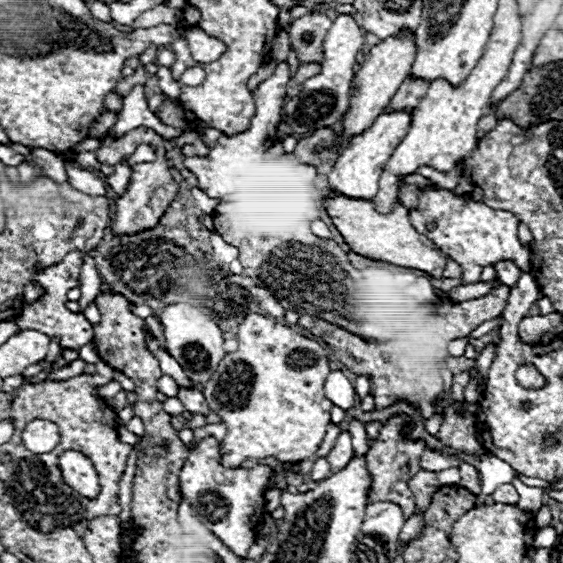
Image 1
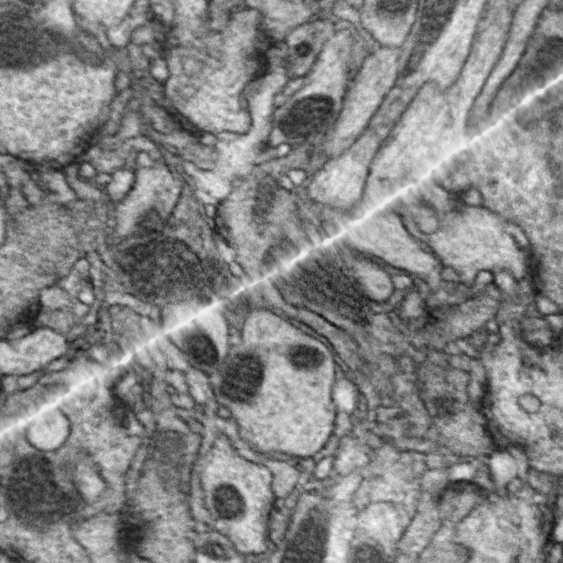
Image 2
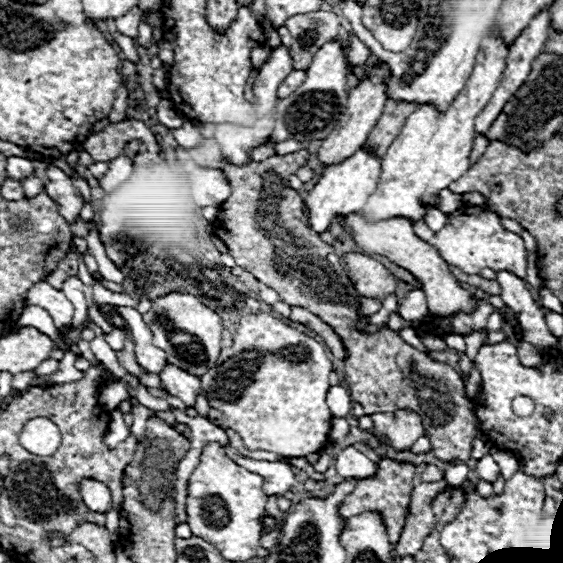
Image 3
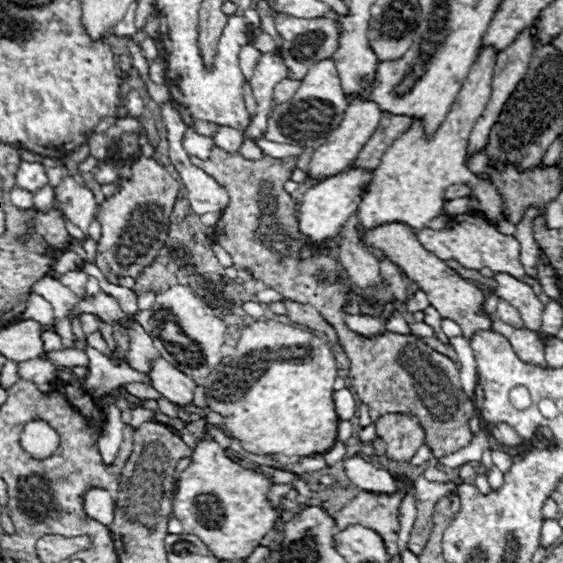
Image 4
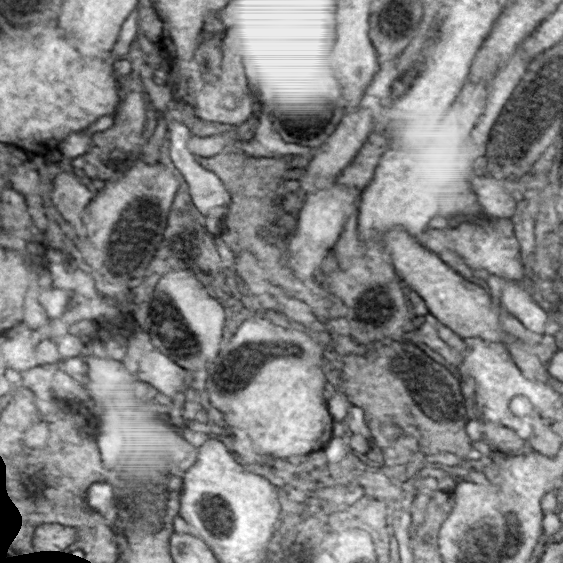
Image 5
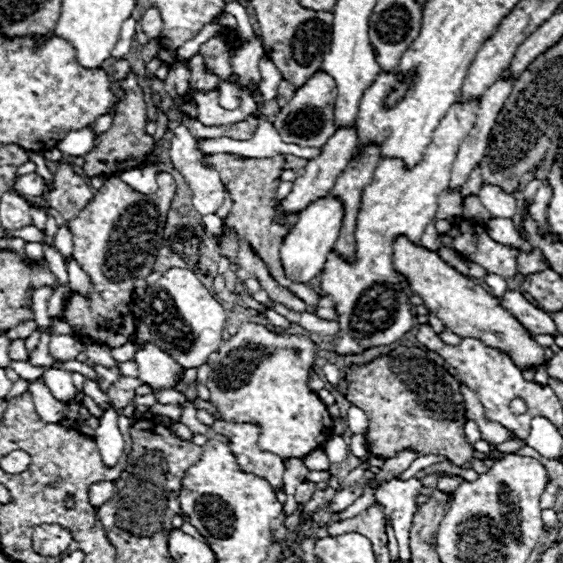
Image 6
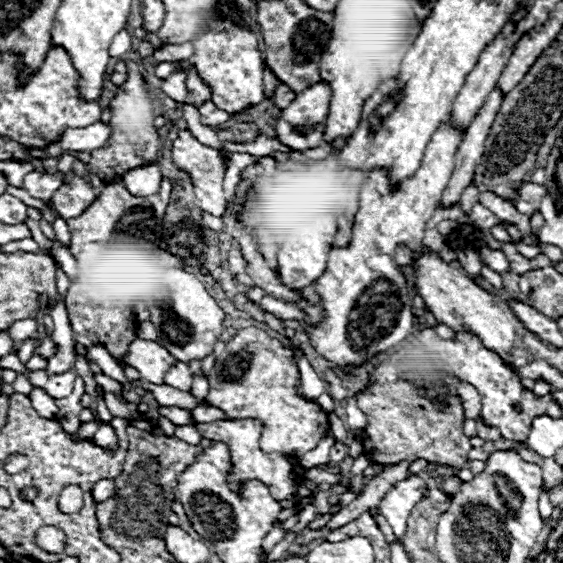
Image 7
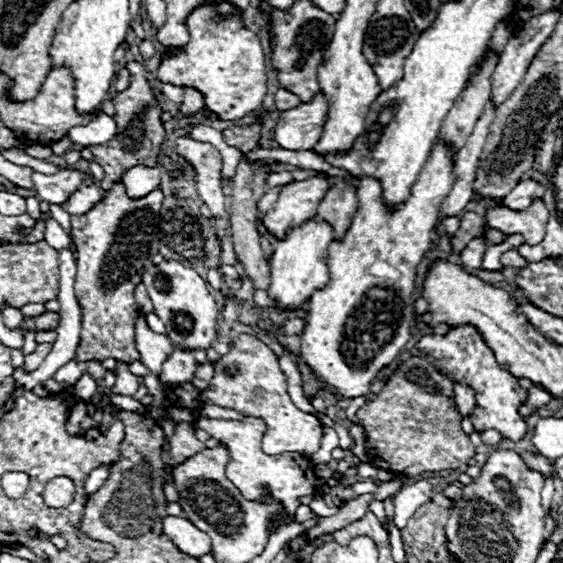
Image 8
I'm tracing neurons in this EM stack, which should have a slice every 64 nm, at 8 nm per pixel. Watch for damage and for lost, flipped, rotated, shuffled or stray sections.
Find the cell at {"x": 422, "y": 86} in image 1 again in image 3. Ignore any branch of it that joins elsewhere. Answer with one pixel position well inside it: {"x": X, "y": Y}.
{"x": 394, "y": 116}

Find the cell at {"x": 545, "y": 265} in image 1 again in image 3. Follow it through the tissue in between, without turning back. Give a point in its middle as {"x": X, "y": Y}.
{"x": 522, "y": 186}

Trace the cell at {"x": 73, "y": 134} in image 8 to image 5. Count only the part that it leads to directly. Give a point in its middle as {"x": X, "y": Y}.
{"x": 78, "y": 144}

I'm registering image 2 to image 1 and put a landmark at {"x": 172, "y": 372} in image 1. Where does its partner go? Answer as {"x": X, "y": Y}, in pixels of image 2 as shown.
{"x": 183, "y": 366}

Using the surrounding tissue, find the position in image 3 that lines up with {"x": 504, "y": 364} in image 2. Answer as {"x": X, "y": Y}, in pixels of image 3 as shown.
{"x": 503, "y": 365}

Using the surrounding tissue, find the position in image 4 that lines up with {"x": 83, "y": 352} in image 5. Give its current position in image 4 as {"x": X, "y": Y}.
{"x": 84, "y": 345}

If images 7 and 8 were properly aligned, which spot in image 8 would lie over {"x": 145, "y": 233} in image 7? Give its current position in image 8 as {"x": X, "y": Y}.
{"x": 145, "y": 225}

